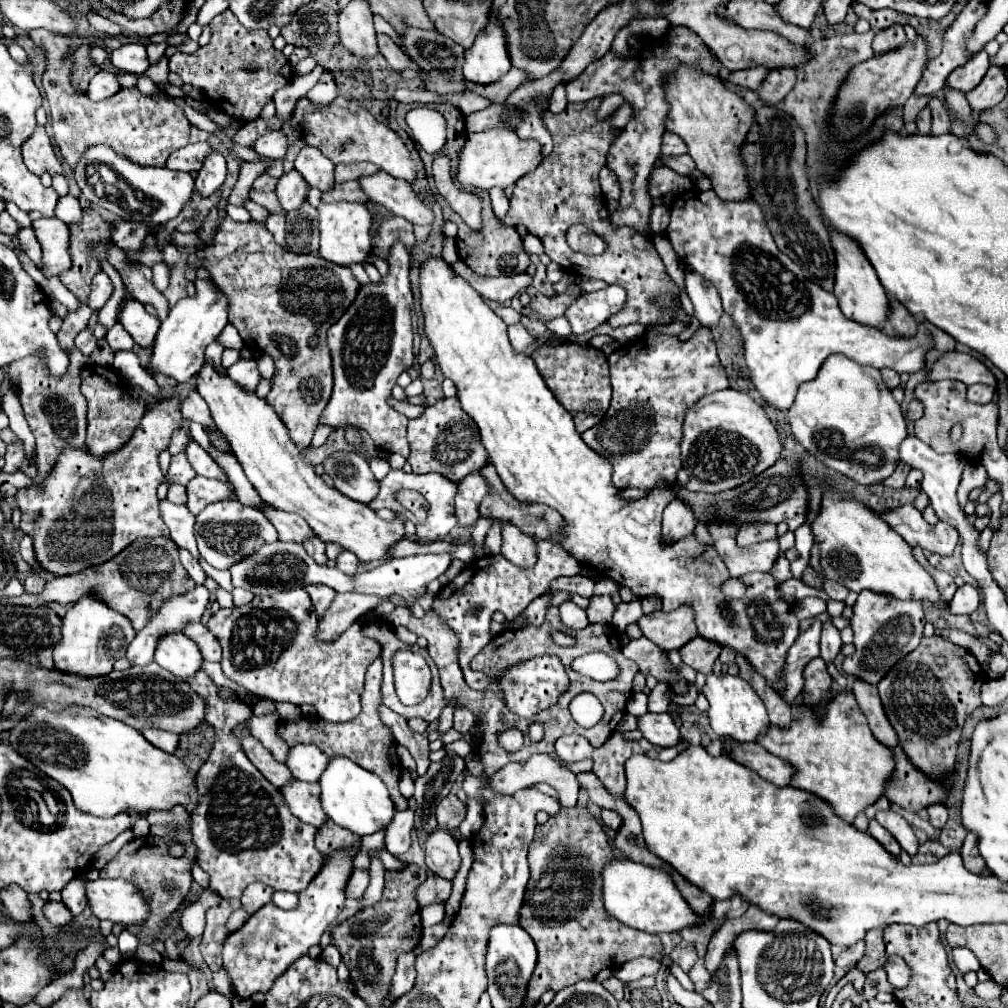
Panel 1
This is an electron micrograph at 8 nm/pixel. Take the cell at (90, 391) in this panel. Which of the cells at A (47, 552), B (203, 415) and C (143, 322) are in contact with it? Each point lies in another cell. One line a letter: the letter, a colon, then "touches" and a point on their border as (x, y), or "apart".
A: touches (125, 443)
B: apart
C: apart

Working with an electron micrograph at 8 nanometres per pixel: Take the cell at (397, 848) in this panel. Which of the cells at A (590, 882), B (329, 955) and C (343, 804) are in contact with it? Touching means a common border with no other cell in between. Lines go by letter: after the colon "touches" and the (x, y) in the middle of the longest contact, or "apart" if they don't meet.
A: apart
B: apart
C: touches (391, 820)

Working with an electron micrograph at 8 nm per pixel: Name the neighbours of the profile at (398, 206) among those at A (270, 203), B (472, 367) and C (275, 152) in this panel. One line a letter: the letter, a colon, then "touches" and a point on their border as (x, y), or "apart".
A: apart
B: apart
C: apart

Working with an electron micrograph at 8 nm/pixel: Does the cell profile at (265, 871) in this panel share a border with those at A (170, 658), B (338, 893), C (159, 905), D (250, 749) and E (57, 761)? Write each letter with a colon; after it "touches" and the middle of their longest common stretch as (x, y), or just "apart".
A: touches (193, 675)
B: touches (313, 875)
C: touches (192, 841)
D: touches (257, 768)
E: touches (196, 791)

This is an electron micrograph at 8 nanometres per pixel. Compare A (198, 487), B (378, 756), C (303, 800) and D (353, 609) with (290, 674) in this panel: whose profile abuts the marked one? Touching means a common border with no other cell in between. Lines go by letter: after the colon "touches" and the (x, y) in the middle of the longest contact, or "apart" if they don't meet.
A: apart
B: touches (361, 699)
C: apart
D: touches (334, 638)

